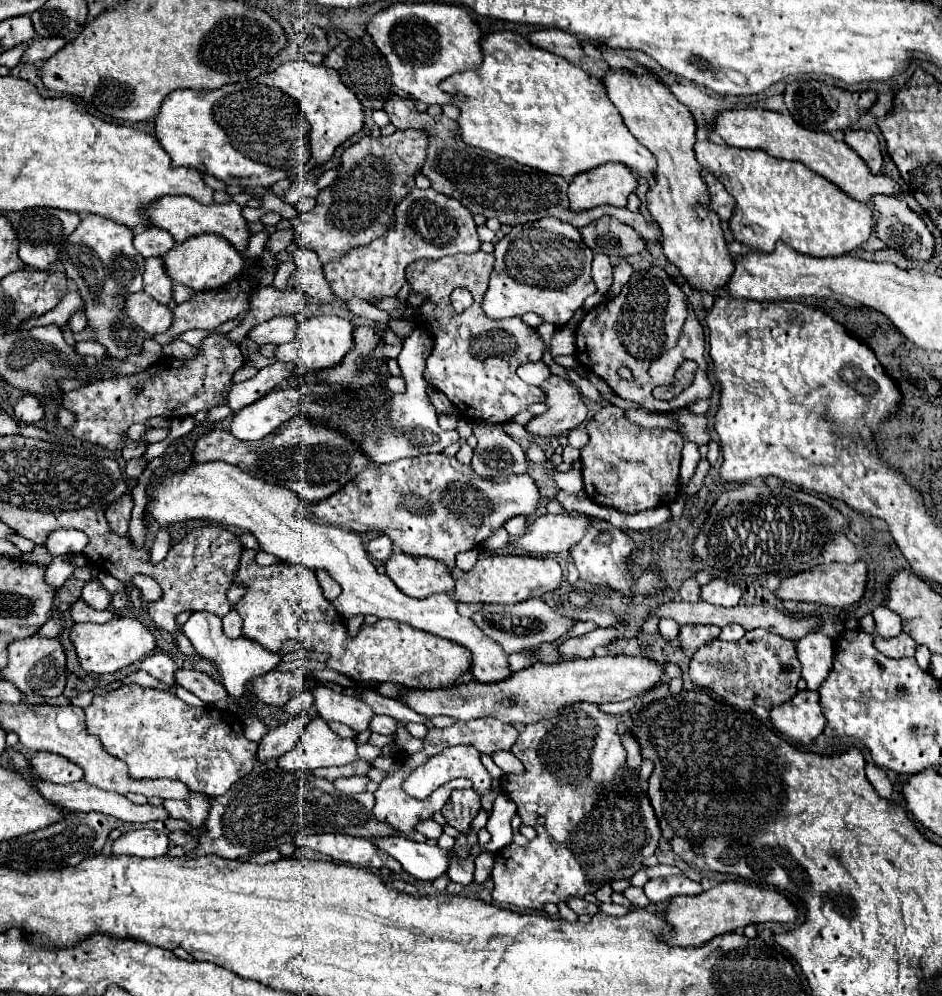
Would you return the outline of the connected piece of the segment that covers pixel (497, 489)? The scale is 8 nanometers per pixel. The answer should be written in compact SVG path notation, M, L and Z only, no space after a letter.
M445 453L421 455L413 459L401 459L389 465L369 465L353 481L349 481L341 491L329 495L321 503L309 503L307 509L315 521L325 525L337 525L353 533L379 531L391 537L393 545L407 555L425 555L443 561L451 569L455 567L455 555L461 551L471 551L497 529L505 525L507 519L523 515L531 517L541 505L541 493L537 483L529 475L507 475L501 479L473 475L473 467L459 463L455 457Z

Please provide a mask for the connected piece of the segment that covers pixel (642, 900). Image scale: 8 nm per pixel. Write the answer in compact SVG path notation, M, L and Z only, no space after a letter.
M629 887L623 891L623 895L633 903L633 907L647 907L651 903L641 887Z

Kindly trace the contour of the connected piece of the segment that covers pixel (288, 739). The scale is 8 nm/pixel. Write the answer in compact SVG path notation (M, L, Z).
M301 713L293 719L289 719L285 725L271 729L259 743L259 751L257 751L257 761L259 763L267 763L269 759L279 759L281 755L285 755L299 739L303 727L309 723L309 713Z

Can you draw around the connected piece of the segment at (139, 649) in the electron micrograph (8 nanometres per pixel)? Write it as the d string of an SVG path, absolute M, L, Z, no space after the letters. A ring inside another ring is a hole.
M117 617L111 619L111 623L103 625L75 623L69 629L69 639L77 651L81 667L89 673L115 673L117 669L143 659L155 647L155 637L151 635L151 631L129 617Z

